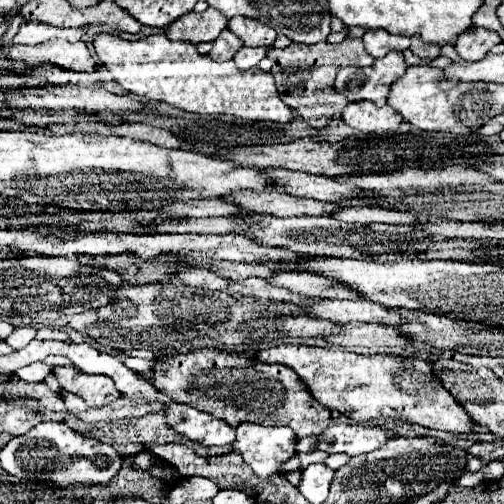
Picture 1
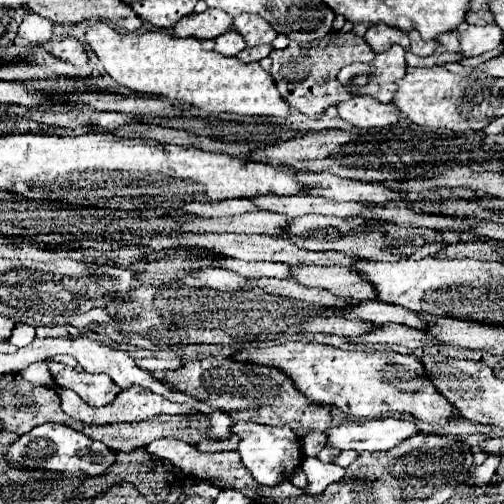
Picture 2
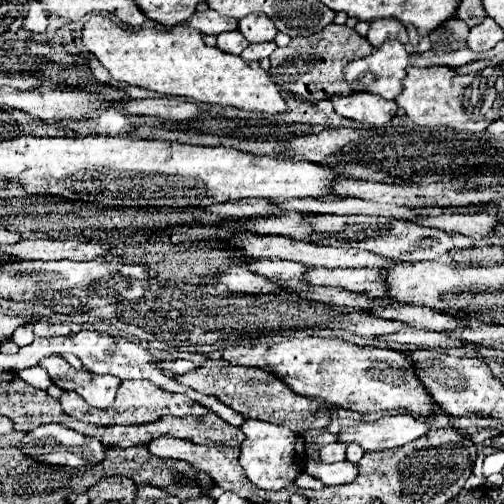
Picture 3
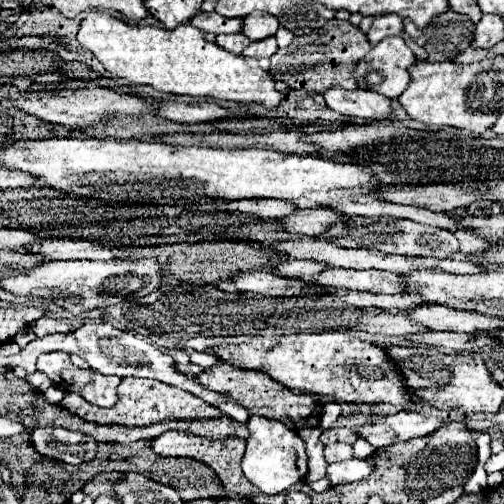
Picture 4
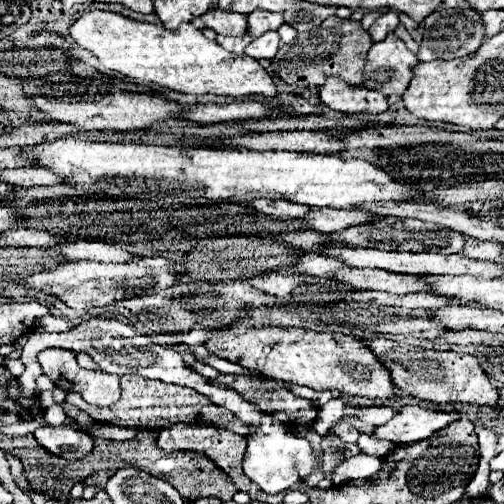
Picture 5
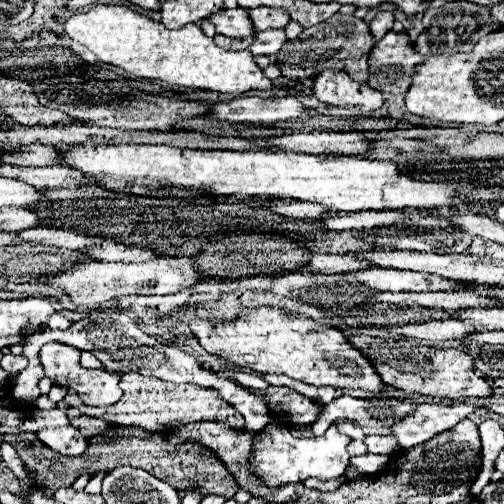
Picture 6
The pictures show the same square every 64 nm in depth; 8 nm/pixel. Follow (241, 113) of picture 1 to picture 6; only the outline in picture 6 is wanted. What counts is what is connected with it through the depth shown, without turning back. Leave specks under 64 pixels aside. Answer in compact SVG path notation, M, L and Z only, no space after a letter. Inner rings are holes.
M98 4L88 12L74 14L64 22L64 32L92 50L100 62L124 68L138 78L160 78L166 84L184 88L218 90L240 96L252 88L270 90L272 82L262 74L248 50L232 52L214 44L198 24L186 24L180 30L168 30L162 22L134 12L124 4Z

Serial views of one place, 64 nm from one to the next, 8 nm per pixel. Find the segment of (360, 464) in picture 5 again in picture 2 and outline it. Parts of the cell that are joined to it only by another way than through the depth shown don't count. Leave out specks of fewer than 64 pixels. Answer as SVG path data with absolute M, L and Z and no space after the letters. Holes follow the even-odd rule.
M306 457L302 462L302 470L304 471L308 482L306 492L310 494L322 494L322 488L326 488L332 482L340 482L346 476L346 468L338 466L338 464L324 464L316 457Z

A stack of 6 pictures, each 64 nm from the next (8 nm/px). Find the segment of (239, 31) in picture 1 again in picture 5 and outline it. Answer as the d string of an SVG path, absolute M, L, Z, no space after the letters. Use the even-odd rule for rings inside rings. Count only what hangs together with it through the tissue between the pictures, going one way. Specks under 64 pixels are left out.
M254 10L248 14L248 34L252 38L256 38L268 30L278 30L282 24L284 24L284 18L278 12Z

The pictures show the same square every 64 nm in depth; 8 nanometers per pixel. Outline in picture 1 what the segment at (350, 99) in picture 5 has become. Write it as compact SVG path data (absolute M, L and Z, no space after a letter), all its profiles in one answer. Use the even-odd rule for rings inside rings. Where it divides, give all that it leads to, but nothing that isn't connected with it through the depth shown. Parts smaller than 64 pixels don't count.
M358 100L358 102L350 102L344 108L342 120L360 132L380 134L380 132L394 132L402 122L402 116L396 110L392 110L392 106L388 104L378 108L370 100L368 102Z

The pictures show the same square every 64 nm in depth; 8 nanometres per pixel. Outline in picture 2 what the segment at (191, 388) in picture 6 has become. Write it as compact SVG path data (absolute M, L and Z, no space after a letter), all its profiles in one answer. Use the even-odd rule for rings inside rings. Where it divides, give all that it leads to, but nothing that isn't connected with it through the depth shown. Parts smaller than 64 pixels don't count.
M132 384L132 388L122 390L116 400L108 406L102 408L92 408L88 406L76 392L72 390L60 390L60 400L62 400L62 410L72 416L74 420L80 420L84 424L116 424L116 422L140 422L140 420L148 420L152 416L158 414L188 414L188 404L178 404L178 402L170 402L164 400L162 396L148 392L148 388L140 388L138 384Z

